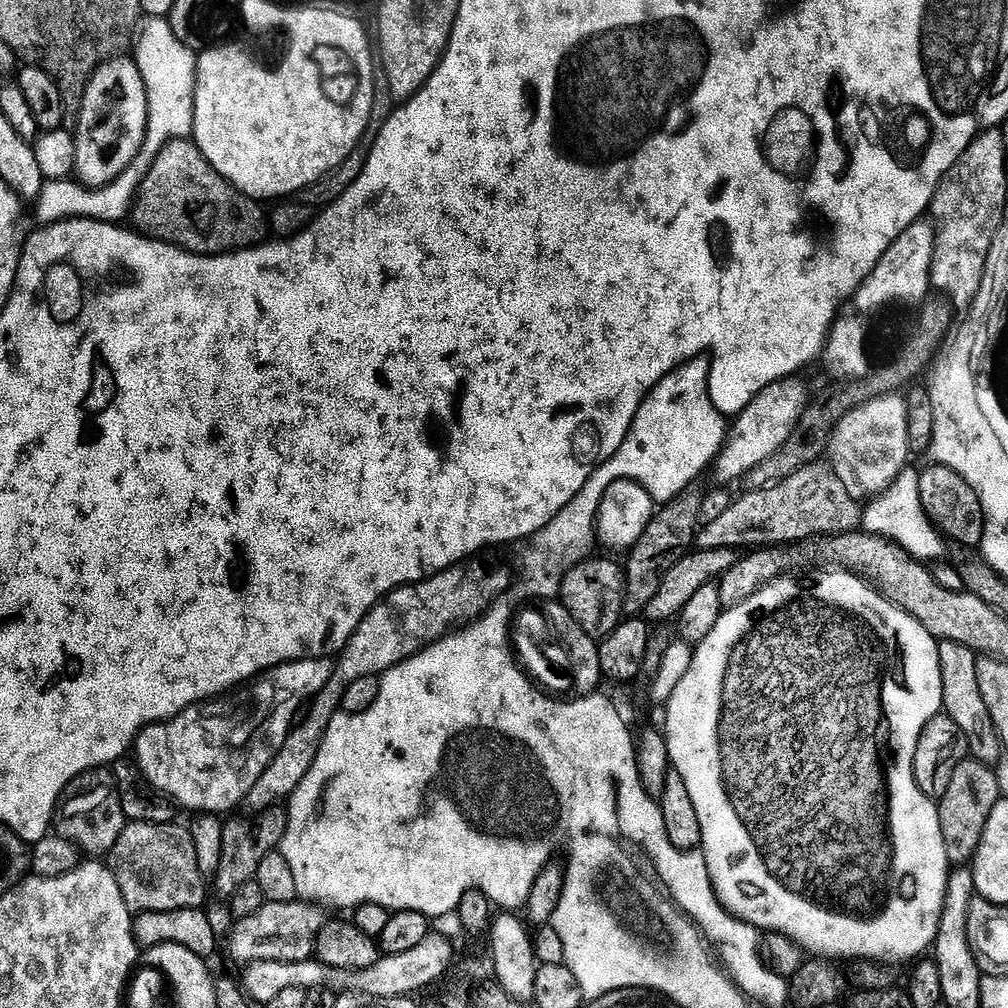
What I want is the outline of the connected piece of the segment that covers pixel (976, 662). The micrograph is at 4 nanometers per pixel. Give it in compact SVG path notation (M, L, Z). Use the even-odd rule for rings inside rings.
M949 640L939 641L940 669L942 670L942 708L946 715L966 734L971 755L985 762L993 761L993 756L1002 752L1002 745L996 734L990 711L982 696L978 682L981 661L977 653L971 652L966 646Z

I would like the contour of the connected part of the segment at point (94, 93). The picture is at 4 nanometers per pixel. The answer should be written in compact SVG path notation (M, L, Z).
M124 58L101 64L83 91L84 109L80 112L80 125L74 128L74 172L79 183L98 189L118 179L143 146L148 120L147 87L139 66L133 59Z

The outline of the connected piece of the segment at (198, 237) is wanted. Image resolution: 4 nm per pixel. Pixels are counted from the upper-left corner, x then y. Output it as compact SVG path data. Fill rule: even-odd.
M178 139L170 141L149 166L149 172L142 178L140 188L136 192L135 200L130 209L131 227L150 240L157 240L163 244L173 244L183 252L190 252L194 256L224 256L228 252L240 252L244 248L255 248L265 239L264 231L270 228L263 212L261 201L243 196L235 186L202 154L195 139Z

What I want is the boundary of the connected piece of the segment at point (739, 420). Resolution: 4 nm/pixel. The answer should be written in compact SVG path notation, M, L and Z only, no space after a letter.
M789 378L766 386L766 390L762 390L753 398L750 406L735 413L736 421L733 424L731 421L724 437L724 447L720 449L710 468L710 476L717 480L716 484L731 486L735 480L736 483L743 481L744 476L754 470L754 466L766 462L770 454L778 454L778 450L786 446L786 438L794 434L794 426L798 426L809 400L810 395L808 396L800 378Z

